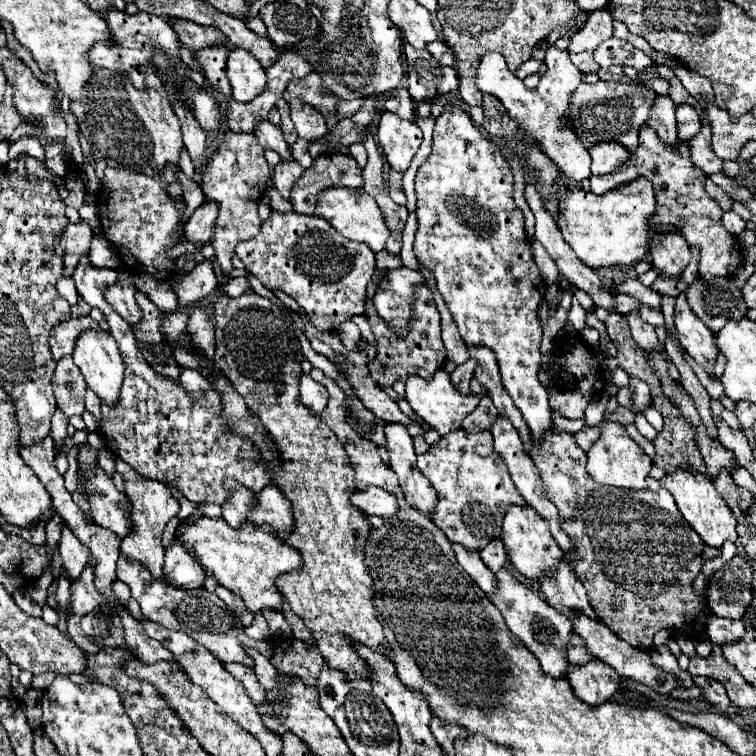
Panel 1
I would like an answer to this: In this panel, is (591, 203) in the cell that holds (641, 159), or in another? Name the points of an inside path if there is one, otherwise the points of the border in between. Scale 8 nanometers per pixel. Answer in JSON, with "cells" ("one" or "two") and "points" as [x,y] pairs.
{"cells":"two","points":[[591,191],[602,195],[622,184],[636,181],[638,178],[648,179],[652,183],[657,204],[650,224],[658,229]]}

